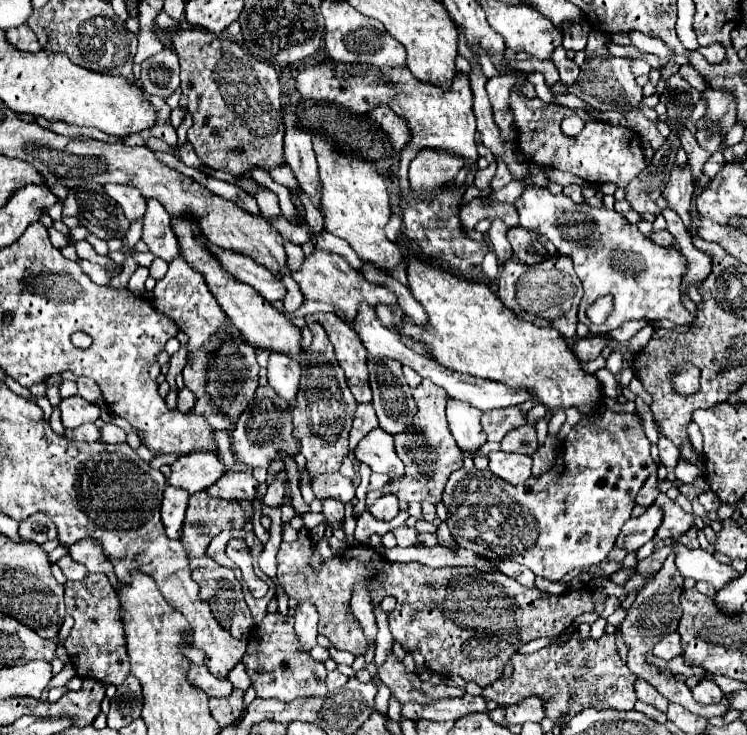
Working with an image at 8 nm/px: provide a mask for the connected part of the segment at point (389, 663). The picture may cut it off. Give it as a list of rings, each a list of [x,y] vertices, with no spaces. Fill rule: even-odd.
[[[391,651],[387,661],[379,667],[381,681],[391,689],[397,701],[407,703],[433,703],[441,697],[459,697],[465,695],[465,689],[449,687],[449,685],[433,685],[429,681],[421,681],[415,673],[407,673],[403,661],[399,661]]]

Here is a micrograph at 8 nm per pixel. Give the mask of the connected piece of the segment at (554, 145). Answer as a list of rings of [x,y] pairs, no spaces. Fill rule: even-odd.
[[[511,91],[511,109],[515,115],[515,123],[519,125],[519,149],[523,151],[523,155],[527,155],[529,163],[569,171],[591,185],[613,183],[617,187],[625,187],[645,169],[641,137],[629,127],[613,127],[589,117],[589,113],[581,109],[569,109],[553,103],[545,105],[539,97],[525,99],[517,91]],[[573,113],[577,113],[585,121],[585,129],[577,137],[565,137],[559,129],[559,123],[563,117]]]

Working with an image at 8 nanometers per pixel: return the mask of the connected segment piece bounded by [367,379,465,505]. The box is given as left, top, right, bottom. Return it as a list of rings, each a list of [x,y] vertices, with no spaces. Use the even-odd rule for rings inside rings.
[[[423,379],[423,383],[413,389],[413,399],[417,405],[413,427],[405,429],[403,433],[393,435],[395,453],[405,463],[405,471],[401,477],[393,479],[389,485],[375,489],[375,491],[369,491],[367,505],[373,503],[377,497],[383,497],[389,493],[405,503],[427,501],[431,505],[437,505],[441,501],[441,493],[445,489],[449,475],[463,467],[465,457],[459,451],[459,447],[455,447],[453,435],[447,427],[447,415],[445,415],[445,407],[447,407],[447,399],[449,399],[447,391],[443,391],[443,387],[435,387],[435,383],[431,383],[429,379]]]

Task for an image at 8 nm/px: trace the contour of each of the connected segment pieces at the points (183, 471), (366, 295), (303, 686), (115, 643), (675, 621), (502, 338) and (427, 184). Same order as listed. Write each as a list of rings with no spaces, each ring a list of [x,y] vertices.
[[[191,453],[179,457],[171,465],[169,483],[177,489],[185,489],[189,495],[199,493],[207,487],[211,487],[225,471],[225,465],[221,459],[215,459],[215,455],[203,455],[203,453]]]
[[[313,249],[313,253],[309,257],[305,257],[305,261],[301,263],[299,269],[297,271],[291,271],[291,277],[297,281],[301,293],[305,295],[305,299],[331,303],[339,311],[343,311],[343,315],[347,319],[355,319],[355,311],[357,311],[357,305],[361,301],[367,301],[371,305],[377,305],[377,303],[393,303],[393,295],[391,295],[391,291],[387,291],[387,287],[369,283],[341,255],[335,255],[335,253],[329,253],[329,251]]]
[[[267,613],[259,625],[249,633],[249,645],[243,657],[243,665],[251,677],[257,697],[293,701],[299,697],[323,697],[327,695],[327,669],[323,663],[315,661],[309,653],[299,647],[293,629],[293,617],[277,613]]]
[[[93,573],[85,581],[65,583],[67,613],[75,619],[75,625],[65,641],[65,649],[71,665],[81,679],[95,679],[103,683],[119,685],[129,675],[129,655],[123,619],[119,611],[119,597],[113,591],[109,579],[103,573]]]
[[[671,553],[665,561],[665,565],[661,567],[659,573],[655,573],[655,579],[649,581],[645,585],[645,589],[637,595],[635,603],[631,605],[625,621],[621,623],[621,631],[623,631],[623,639],[625,643],[631,647],[629,653],[627,653],[627,667],[631,669],[633,675],[637,675],[639,679],[651,683],[665,699],[669,699],[671,703],[679,703],[683,705],[687,711],[695,713],[695,715],[701,715],[701,717],[721,717],[729,711],[727,707],[727,699],[723,699],[723,703],[717,703],[717,705],[701,705],[701,703],[695,703],[695,699],[691,697],[691,691],[689,687],[685,685],[685,681],[677,681],[665,673],[661,673],[661,669],[653,663],[647,663],[647,655],[649,651],[653,651],[653,647],[663,639],[663,635],[669,635],[673,631],[677,631],[677,625],[679,625],[679,619],[683,615],[681,611],[681,605],[679,605],[679,595],[683,593],[683,577],[681,573],[677,571],[675,567],[675,555]]]
[[[415,255],[407,257],[407,277],[409,277],[409,289],[415,295],[415,299],[423,305],[427,311],[427,325],[419,327],[411,319],[403,317],[399,325],[399,333],[403,337],[409,337],[413,341],[419,341],[427,347],[429,355],[435,357],[437,363],[459,371],[467,375],[475,375],[481,379],[491,379],[497,383],[503,383],[507,387],[531,387],[535,391],[535,399],[545,403],[547,409],[569,409],[577,407],[581,413],[593,413],[601,407],[601,387],[595,375],[589,375],[581,369],[581,363],[575,359],[573,351],[569,351],[569,345],[559,335],[559,331],[551,327],[535,327],[527,321],[521,321],[513,315],[509,307],[503,305],[503,301],[489,289],[485,283],[471,283],[463,277],[451,275],[443,271],[441,267],[429,265],[419,261]]]
[[[431,149],[419,151],[411,161],[409,169],[409,181],[413,193],[419,197],[433,195],[433,187],[441,187],[453,181],[461,167],[463,159],[459,155],[447,151],[431,151]]]

